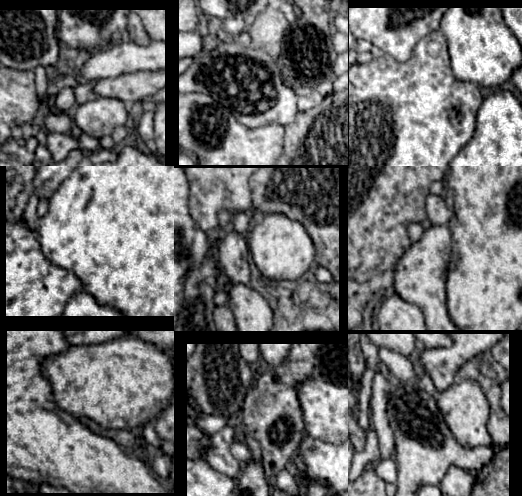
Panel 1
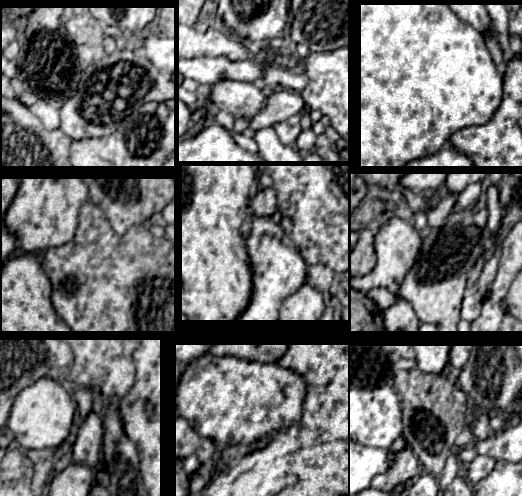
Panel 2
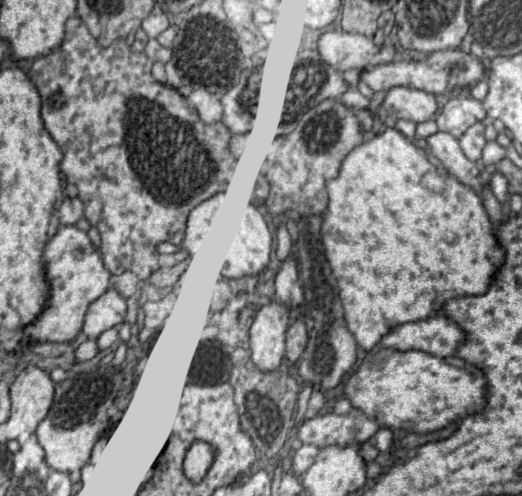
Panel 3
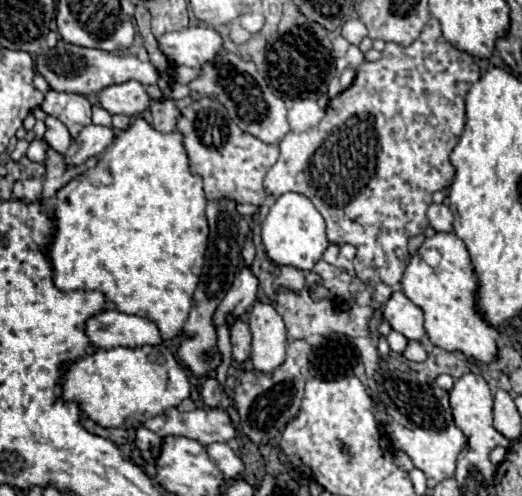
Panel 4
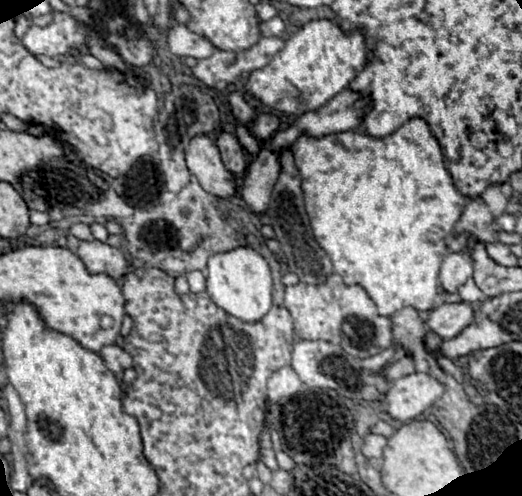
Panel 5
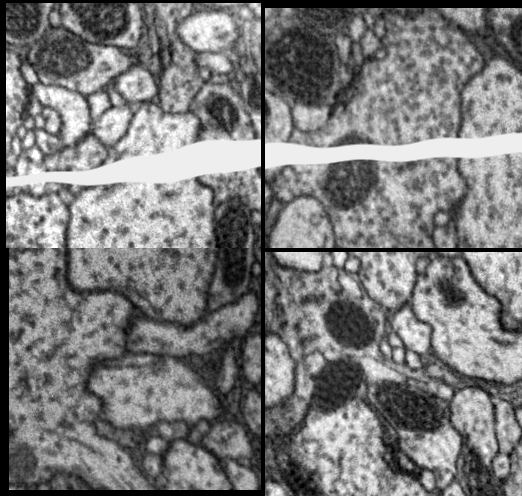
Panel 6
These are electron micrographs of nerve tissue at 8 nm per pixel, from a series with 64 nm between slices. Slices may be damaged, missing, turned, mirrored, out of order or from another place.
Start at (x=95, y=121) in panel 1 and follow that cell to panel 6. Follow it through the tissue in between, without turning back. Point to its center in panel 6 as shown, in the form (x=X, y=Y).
(x=138, y=85)

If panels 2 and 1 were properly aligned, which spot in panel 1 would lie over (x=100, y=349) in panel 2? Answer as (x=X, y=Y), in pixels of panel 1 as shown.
(x=223, y=177)

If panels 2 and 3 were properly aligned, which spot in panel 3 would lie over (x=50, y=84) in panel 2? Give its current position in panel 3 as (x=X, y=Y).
(x=207, y=71)

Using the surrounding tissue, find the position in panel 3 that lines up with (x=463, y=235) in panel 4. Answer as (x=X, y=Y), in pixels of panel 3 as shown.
(x=47, y=230)

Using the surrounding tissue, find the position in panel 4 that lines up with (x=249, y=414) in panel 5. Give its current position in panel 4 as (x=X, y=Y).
(x=350, y=108)

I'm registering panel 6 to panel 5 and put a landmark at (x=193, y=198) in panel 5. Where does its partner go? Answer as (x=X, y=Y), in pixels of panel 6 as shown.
(x=302, y=340)

